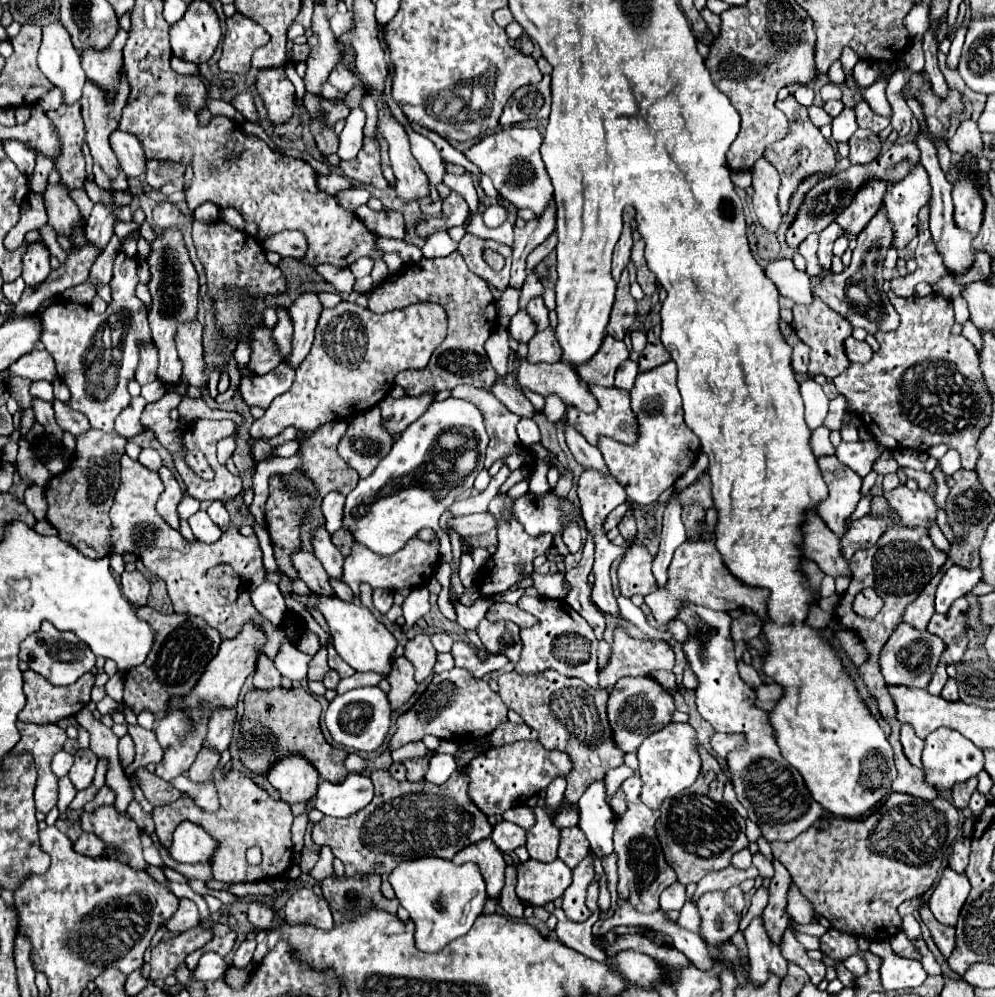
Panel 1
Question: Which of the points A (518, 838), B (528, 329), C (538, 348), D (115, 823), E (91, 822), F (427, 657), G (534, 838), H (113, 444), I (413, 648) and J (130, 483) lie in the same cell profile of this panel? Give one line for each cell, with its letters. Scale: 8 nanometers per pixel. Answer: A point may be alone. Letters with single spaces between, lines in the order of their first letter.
A
B
C
D E
F I
G
H
J

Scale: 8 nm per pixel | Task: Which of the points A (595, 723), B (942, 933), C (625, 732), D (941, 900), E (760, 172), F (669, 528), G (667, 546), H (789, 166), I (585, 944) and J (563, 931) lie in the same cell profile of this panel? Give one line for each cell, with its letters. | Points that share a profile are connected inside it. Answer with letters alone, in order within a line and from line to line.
A
B
C
D
E
F G
H
I J

